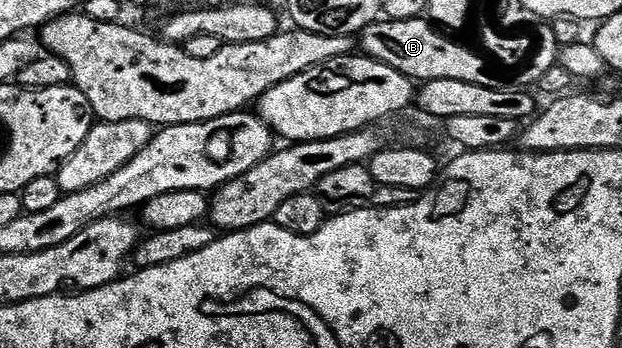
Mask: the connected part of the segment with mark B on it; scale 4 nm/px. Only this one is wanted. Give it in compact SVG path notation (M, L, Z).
M379 18L360 34L361 51L373 60L384 62L384 66L392 66L392 70L400 70L400 74L410 77L415 82L453 78L460 82L476 82L476 86L488 86L488 90L533 89L540 82L540 78L544 78L544 74L548 74L548 70L552 70L559 63L560 45L546 44L546 52L538 56L538 68L530 68L530 72L522 72L522 76L506 76L506 72L498 72L498 68L490 68L486 60L478 60L478 56L473 56L472 47L457 44L446 36L449 35L426 18L416 20Z

